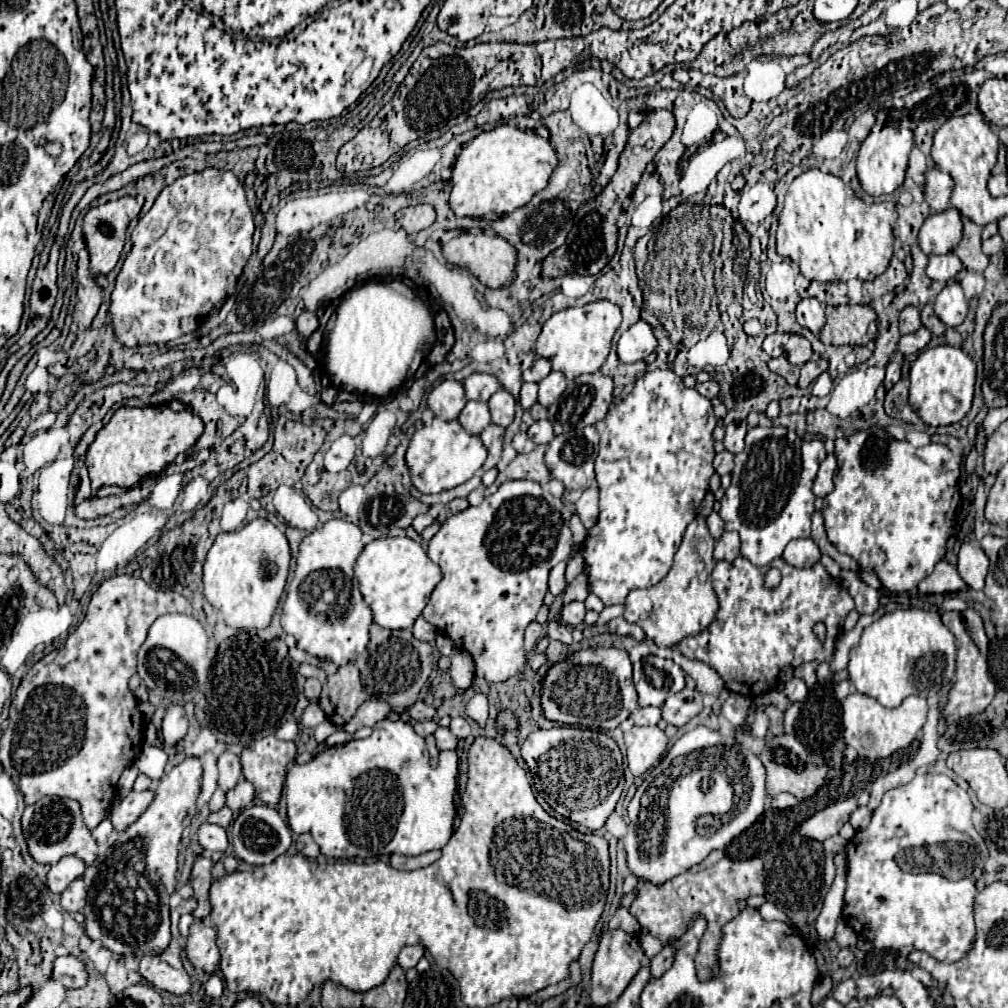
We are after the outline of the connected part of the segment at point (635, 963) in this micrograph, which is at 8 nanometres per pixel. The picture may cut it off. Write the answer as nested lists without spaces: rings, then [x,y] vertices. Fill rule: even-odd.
[[[621,929],[615,931],[607,931],[599,943],[599,949],[595,953],[595,961],[593,961],[593,969],[591,969],[591,1001],[595,1005],[609,1005],[613,1001],[619,999],[619,995],[625,991],[625,987],[631,983],[631,979],[637,975],[637,971],[641,967],[649,965],[649,957],[643,953],[641,945],[639,945],[639,937],[629,935]]]

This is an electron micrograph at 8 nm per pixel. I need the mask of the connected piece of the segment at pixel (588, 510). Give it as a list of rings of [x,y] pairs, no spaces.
[[[593,483],[589,489],[583,491],[583,495],[575,503],[575,507],[577,507],[577,515],[581,517],[583,525],[587,529],[593,527],[597,517],[599,517],[599,491],[597,491],[597,483]]]

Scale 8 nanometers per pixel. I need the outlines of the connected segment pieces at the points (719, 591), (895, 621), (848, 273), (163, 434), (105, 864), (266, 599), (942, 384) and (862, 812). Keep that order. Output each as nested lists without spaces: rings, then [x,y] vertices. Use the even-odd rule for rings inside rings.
[[[739,555],[731,563],[717,561],[711,579],[719,601],[715,621],[703,629],[703,633],[679,641],[677,647],[687,659],[703,661],[713,667],[729,691],[745,697],[755,697],[771,689],[785,665],[799,667],[813,659],[831,661],[835,637],[839,635],[847,613],[855,609],[853,597],[825,571],[821,563],[815,563],[811,569],[797,569],[787,565],[783,559],[775,559],[775,563],[759,569]],[[771,567],[781,571],[781,583],[775,589],[765,589],[765,573]],[[819,621],[827,627],[825,645],[811,645],[811,629]],[[759,681],[765,681],[763,691],[755,687]]]
[[[919,607],[895,609],[869,627],[865,627],[859,647],[851,651],[849,679],[859,693],[875,697],[883,707],[899,707],[905,697],[927,697],[929,691],[939,693],[955,675],[955,637],[943,625],[937,611]]]
[[[809,169],[795,177],[785,195],[783,211],[777,225],[777,253],[795,261],[809,281],[849,281],[853,277],[867,281],[881,275],[893,255],[893,221],[897,219],[893,203],[867,205],[835,175]]]
[[[169,405],[121,407],[97,433],[87,449],[87,471],[93,493],[105,485],[131,487],[147,475],[159,475],[179,453],[189,451],[203,433],[203,421],[191,411],[173,411]]]
[[[187,757],[169,769],[147,811],[125,831],[115,845],[107,847],[93,865],[83,873],[87,885],[85,931],[121,957],[135,953],[161,953],[169,941],[169,897],[175,891],[177,849],[181,833],[197,814],[197,797],[201,793],[201,761]]]
[[[257,517],[233,533],[219,533],[203,565],[203,593],[233,629],[265,629],[277,609],[289,575],[291,551],[285,533],[269,519]]]
[[[939,345],[923,349],[909,373],[909,405],[923,419],[925,425],[939,427],[961,421],[971,409],[973,387],[975,387],[975,363],[959,347]]]
[[[857,807],[849,821],[851,821],[853,829],[863,829],[863,827],[867,827],[869,819],[871,819],[871,811],[867,807]]]

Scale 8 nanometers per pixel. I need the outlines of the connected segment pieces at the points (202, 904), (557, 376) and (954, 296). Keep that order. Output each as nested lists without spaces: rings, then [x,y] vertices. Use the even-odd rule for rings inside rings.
[[[201,855],[195,865],[193,865],[193,873],[191,873],[191,885],[195,889],[195,899],[197,899],[197,909],[193,911],[193,915],[197,919],[205,919],[211,911],[211,903],[209,903],[209,887],[211,887],[211,869],[213,869],[213,861],[205,855]]]
[[[551,371],[543,381],[539,381],[539,399],[537,401],[543,407],[549,407],[549,405],[553,405],[561,397],[565,387],[567,387],[567,383],[565,383],[563,373]]]
[[[951,281],[943,287],[943,291],[935,299],[935,315],[947,325],[957,327],[963,323],[967,315],[967,297],[957,281]]]

